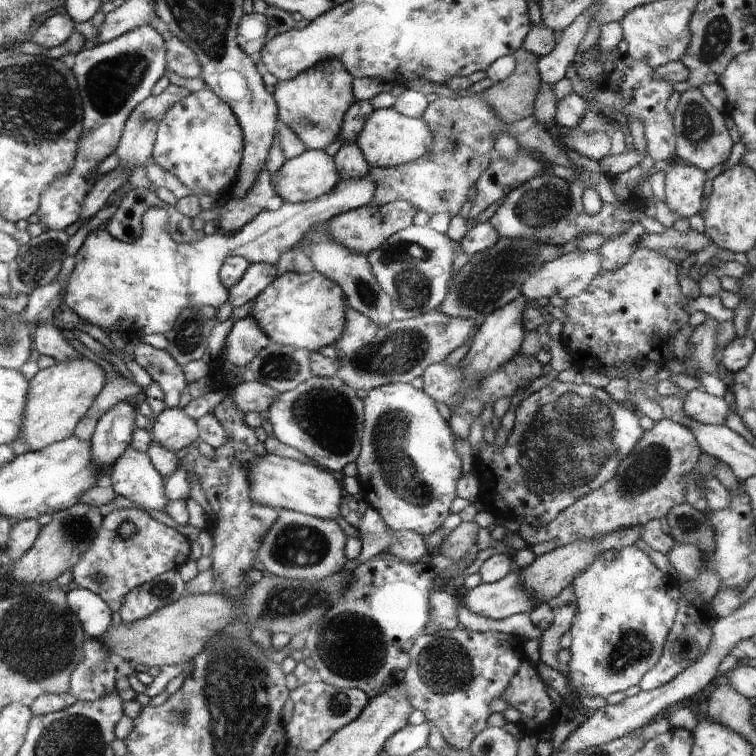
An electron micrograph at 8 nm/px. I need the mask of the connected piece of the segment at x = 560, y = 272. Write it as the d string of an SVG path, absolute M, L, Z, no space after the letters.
M579 248L568 254L560 255L555 260L546 262L522 285L521 294L527 298L528 302L540 300L540 298L550 298L560 296L569 299L577 294L583 293L588 288L592 279L602 270L599 251L581 251Z

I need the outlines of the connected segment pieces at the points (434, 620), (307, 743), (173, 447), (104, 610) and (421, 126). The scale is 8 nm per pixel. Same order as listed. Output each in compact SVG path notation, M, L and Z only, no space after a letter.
M438 588L432 590L429 596L430 614L425 632L436 633L440 629L454 630L460 626L457 610L461 604L461 598L441 591Z
M322 680L300 685L289 692L289 698L294 702L294 712L290 722L284 725L288 746L310 753L315 753L336 731L358 718L370 700L363 690L338 688Z
M166 407L150 424L145 435L160 446L176 453L184 446L198 440L199 430L197 421L190 418L180 407Z
M71 586L66 593L67 602L79 619L84 634L102 640L112 624L110 607L98 594L82 587Z
M394 107L374 109L356 139L356 144L371 167L389 169L417 162L424 153L432 150L432 142L433 134L421 118L400 114Z

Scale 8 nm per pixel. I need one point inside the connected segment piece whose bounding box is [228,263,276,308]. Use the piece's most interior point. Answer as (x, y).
(258, 276)

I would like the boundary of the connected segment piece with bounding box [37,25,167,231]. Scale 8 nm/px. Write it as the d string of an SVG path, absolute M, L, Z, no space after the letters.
M142 25L134 28L130 32L124 33L121 37L108 41L107 43L98 43L82 47L74 58L74 65L71 70L78 79L81 105L83 108L83 127L79 138L79 152L75 154L72 170L67 176L60 177L54 182L40 200L39 210L37 211L38 223L46 229L55 231L72 231L83 223L81 220L81 211L87 194L93 189L93 184L98 176L97 166L107 156L115 152L132 110L136 108L143 100L151 95L154 84L162 78L167 70L167 60L165 59L166 49L165 40L150 25Z

